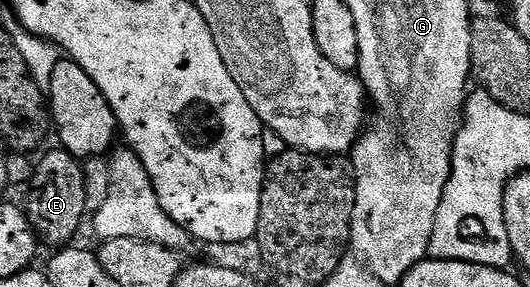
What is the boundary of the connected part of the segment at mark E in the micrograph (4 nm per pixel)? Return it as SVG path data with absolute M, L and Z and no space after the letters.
M54 148L35 166L31 174L31 191L25 201L27 219L35 228L36 239L47 246L67 246L75 238L75 233L83 226L83 217L89 214L85 200L85 180L83 179L83 162L62 148Z

